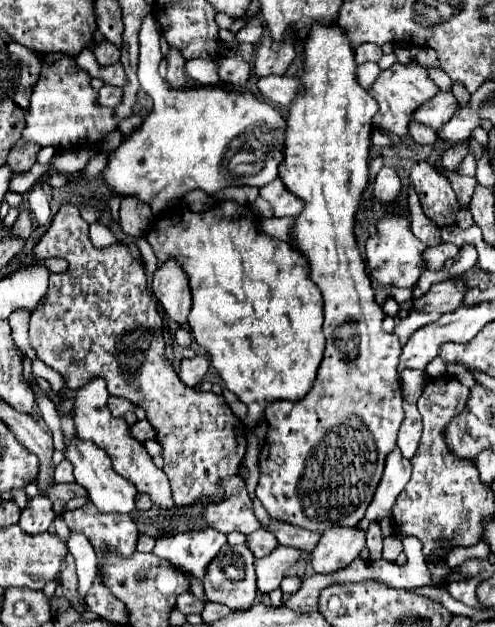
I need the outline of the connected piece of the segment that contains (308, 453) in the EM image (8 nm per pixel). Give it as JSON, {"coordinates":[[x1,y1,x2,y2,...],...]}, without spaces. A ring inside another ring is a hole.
{"coordinates":[[311,23,299,57,301,71,295,77,301,81,303,93,289,105,285,161,279,167,279,177,289,191,295,191,295,195,305,201,305,211,293,225,293,237,295,247,307,257,313,281,325,299,323,333,327,345,311,391,299,401,273,401,265,409,267,437,259,455,261,477,257,499,271,519,323,533,327,527,355,527,363,519,381,481,385,457,393,451,403,421,401,391,399,383,395,383,401,345,399,339,395,339,395,333,385,333,381,327,385,313,373,301,371,281,353,235,355,213,361,207,369,177,367,155,373,129,371,119,379,107,357,81,355,51,341,25]]}

